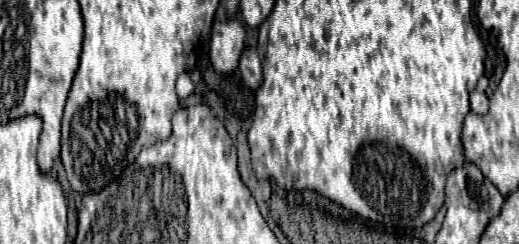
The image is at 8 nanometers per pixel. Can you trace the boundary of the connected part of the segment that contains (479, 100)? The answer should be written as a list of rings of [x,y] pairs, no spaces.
[[[474,90],[474,92],[470,94],[470,110],[472,110],[474,114],[486,114],[488,108],[490,108],[490,100],[488,100],[486,92]]]

